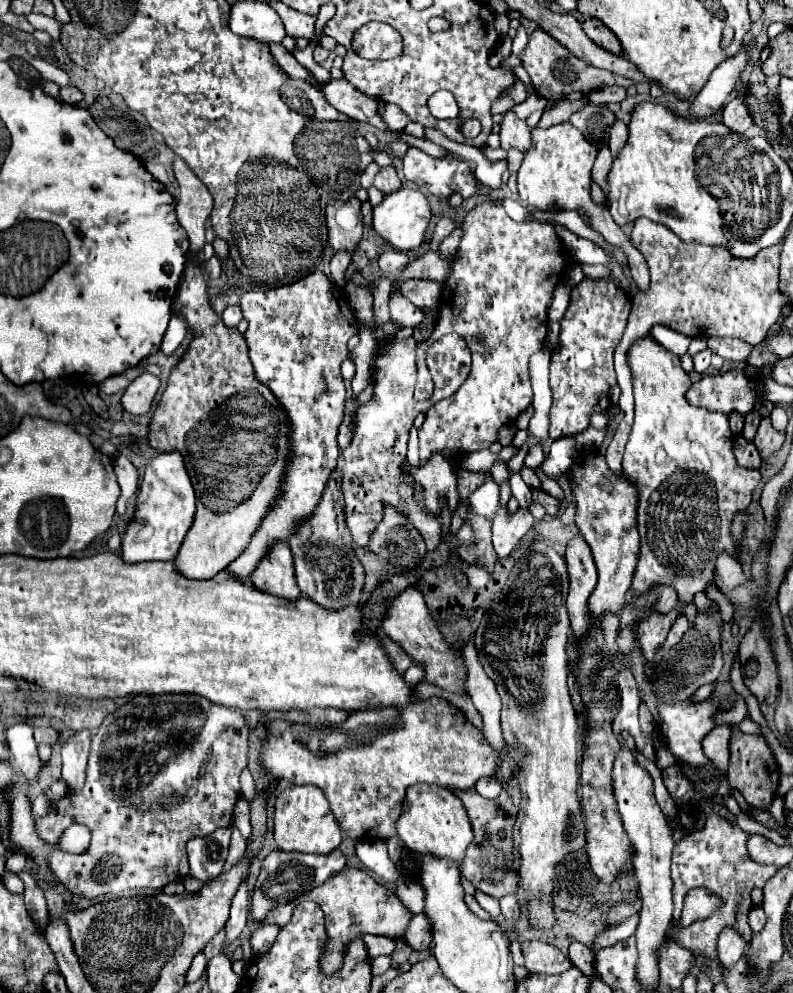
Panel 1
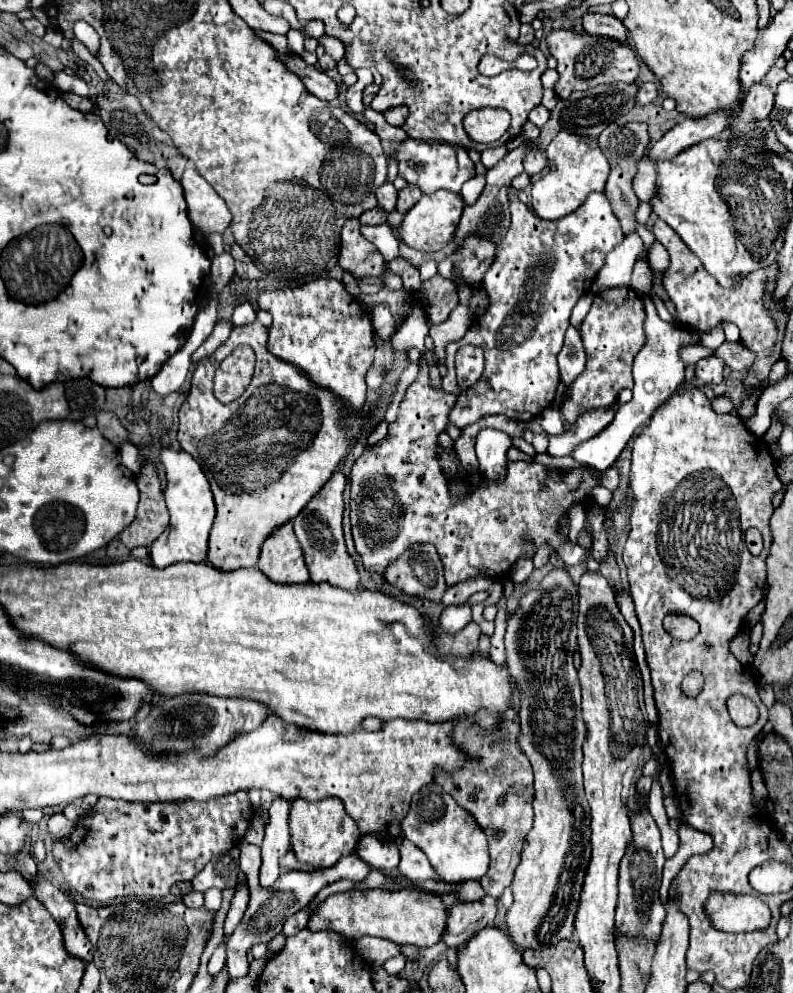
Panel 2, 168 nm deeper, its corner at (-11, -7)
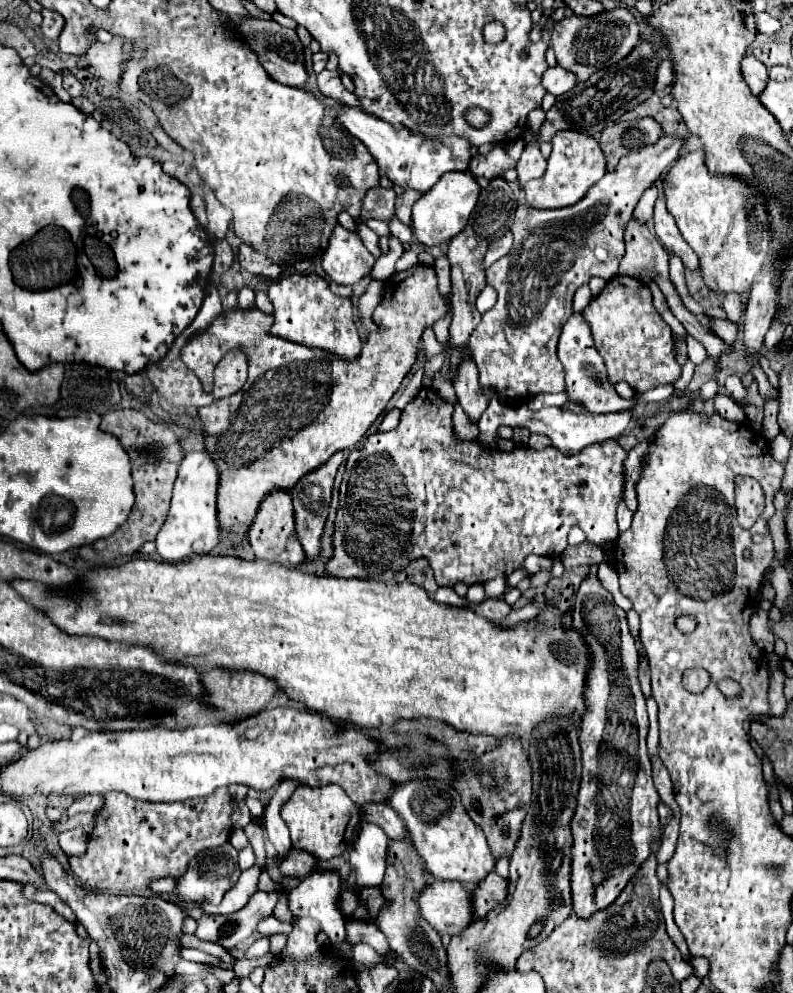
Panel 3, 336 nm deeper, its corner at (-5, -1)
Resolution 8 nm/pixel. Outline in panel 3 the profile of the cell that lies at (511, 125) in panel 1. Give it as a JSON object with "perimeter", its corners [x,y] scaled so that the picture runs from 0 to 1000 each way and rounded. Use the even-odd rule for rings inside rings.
{"perimeter":[[[677,146],[672,148],[662,148],[657,160],[652,162],[652,178],[654,178],[654,184],[662,186],[665,182],[675,180],[675,178],[682,178],[687,174],[687,168],[690,168],[690,162],[685,160],[682,152]]]}

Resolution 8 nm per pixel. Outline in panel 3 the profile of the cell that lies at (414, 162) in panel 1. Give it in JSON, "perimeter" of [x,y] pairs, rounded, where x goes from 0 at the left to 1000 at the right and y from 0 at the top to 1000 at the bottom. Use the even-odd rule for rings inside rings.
{"perimeter":[[[430,106],[430,112],[425,114],[425,118],[443,136],[448,136],[450,140],[455,140],[460,144],[460,148],[473,158],[480,174],[488,176],[496,184],[506,186],[508,190],[526,190],[526,192],[536,194],[556,180],[559,174],[566,174],[566,172],[586,174],[591,170],[594,146],[586,138],[571,136],[571,138],[561,138],[561,140],[541,140],[531,134],[516,132],[511,128],[491,126],[480,120],[463,116],[455,110],[445,110],[438,106]]]}

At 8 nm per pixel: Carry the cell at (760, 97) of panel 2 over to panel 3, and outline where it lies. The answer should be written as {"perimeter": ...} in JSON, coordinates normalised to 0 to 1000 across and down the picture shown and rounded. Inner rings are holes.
{"perimeter":[[[942,55],[934,63],[934,69],[937,69],[937,78],[939,78],[947,94],[952,98],[957,98],[967,86],[967,67],[960,61],[955,61],[950,55]]]}

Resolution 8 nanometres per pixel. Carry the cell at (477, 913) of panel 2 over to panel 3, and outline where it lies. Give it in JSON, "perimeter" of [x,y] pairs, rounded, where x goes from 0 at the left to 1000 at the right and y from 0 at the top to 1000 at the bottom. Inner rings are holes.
{"perimeter":[[[619,877],[594,899],[594,917],[596,917],[596,927],[609,925],[632,905],[637,905],[639,897],[639,885],[632,885],[624,877]]]}

